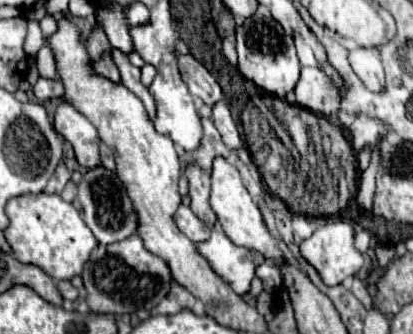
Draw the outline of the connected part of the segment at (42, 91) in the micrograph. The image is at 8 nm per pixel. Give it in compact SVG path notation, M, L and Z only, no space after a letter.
M39 77L35 87L33 87L33 93L41 101L45 101L45 99L59 99L59 97L63 97L63 83L61 83L59 77L55 77L55 79Z

